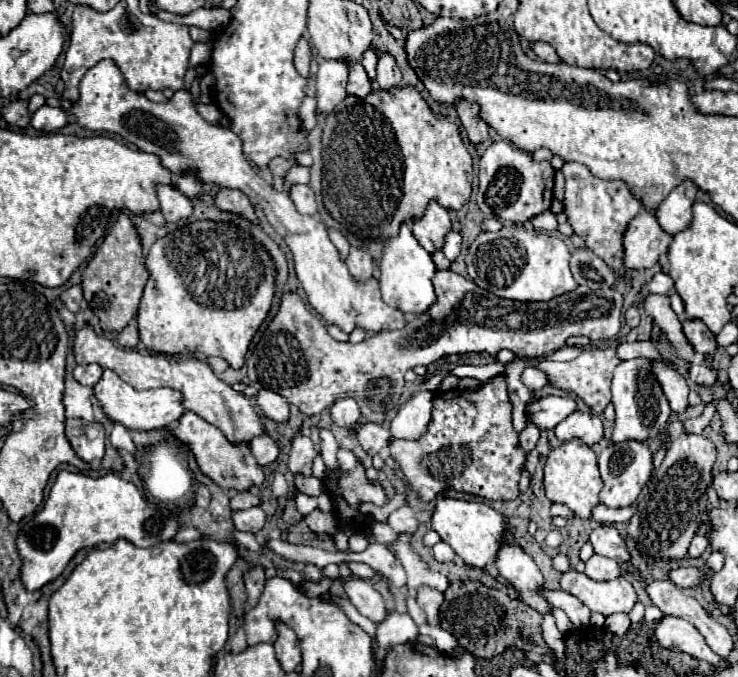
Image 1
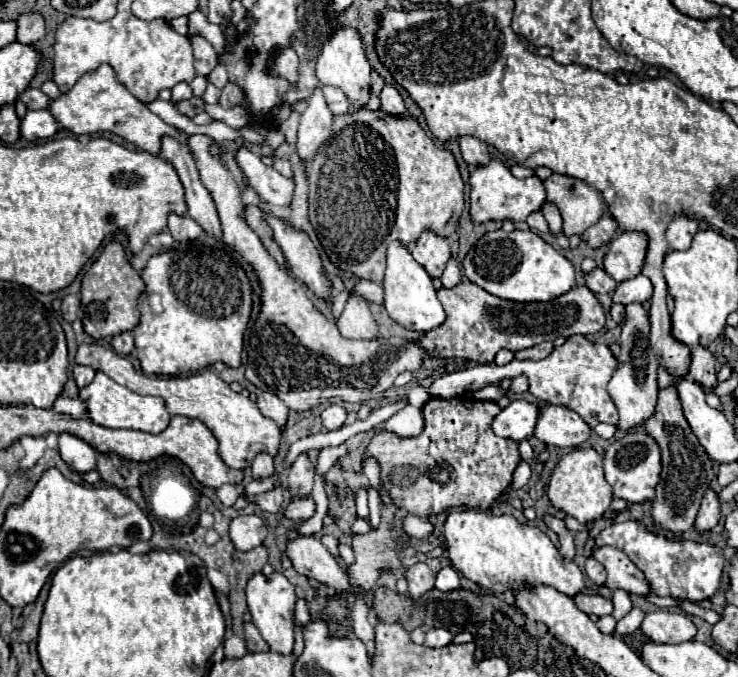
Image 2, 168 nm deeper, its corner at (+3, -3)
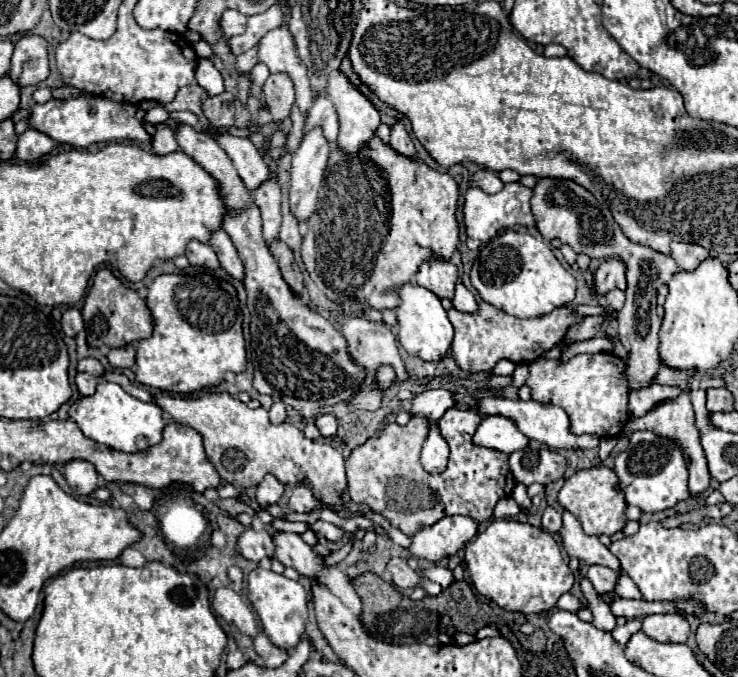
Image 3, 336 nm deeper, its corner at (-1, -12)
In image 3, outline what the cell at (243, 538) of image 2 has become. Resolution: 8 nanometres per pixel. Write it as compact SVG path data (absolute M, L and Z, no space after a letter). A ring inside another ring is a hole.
M248 528L238 542L238 550L242 552L244 558L252 560L252 562L260 562L264 558L272 558L274 556L274 542L272 536L266 530L252 530Z

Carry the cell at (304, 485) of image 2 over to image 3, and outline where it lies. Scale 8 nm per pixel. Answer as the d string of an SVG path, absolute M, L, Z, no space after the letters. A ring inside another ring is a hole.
M298 484L290 496L290 502L288 502L292 512L310 512L316 508L316 504L318 502L306 484Z

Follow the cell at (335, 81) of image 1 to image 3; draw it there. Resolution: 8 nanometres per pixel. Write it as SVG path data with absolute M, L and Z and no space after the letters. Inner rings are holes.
M320 128L308 132L292 158L292 184L290 184L290 212L298 222L304 222L316 210L318 190L326 172L330 144Z

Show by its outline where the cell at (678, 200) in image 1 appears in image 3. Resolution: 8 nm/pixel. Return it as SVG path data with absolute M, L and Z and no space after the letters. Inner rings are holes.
M672 242L672 258L678 262L678 266L686 272L692 272L698 268L702 260L706 260L710 252L698 244L686 244L686 242Z

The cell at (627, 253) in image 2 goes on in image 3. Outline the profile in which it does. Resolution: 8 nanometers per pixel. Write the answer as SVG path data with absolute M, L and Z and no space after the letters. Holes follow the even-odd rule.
M618 258L604 260L598 270L594 272L594 290L596 294L604 296L608 290L620 288L626 290L626 270Z

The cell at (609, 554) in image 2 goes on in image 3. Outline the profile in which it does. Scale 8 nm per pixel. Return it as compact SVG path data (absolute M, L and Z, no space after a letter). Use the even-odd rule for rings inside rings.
M564 512L562 520L564 520L564 524L560 528L560 536L562 536L562 544L570 556L576 556L578 560L584 560L586 564L602 564L616 572L620 570L618 558L604 544L600 544L600 540L596 536L584 534L582 524L574 514Z

